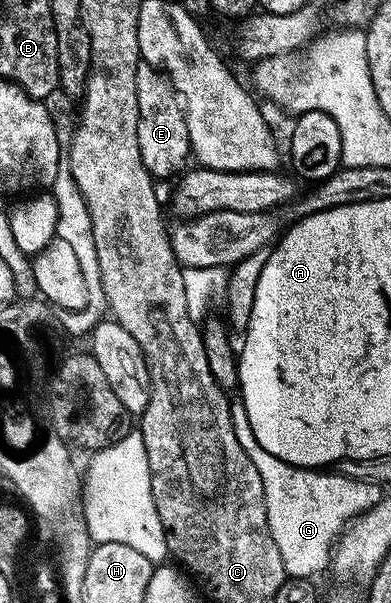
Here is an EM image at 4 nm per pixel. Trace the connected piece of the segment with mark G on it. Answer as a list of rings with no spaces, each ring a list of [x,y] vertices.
[[[232,407],[231,424],[245,454],[249,454],[251,464],[257,466],[263,479],[261,503],[267,511],[273,542],[277,542],[277,550],[281,550],[282,571],[287,571],[286,575],[291,578],[314,577],[314,572],[322,568],[324,571],[330,565],[333,549],[344,531],[339,525],[339,475],[327,470],[297,468],[269,454],[269,450],[257,442],[249,412],[243,408]]]

